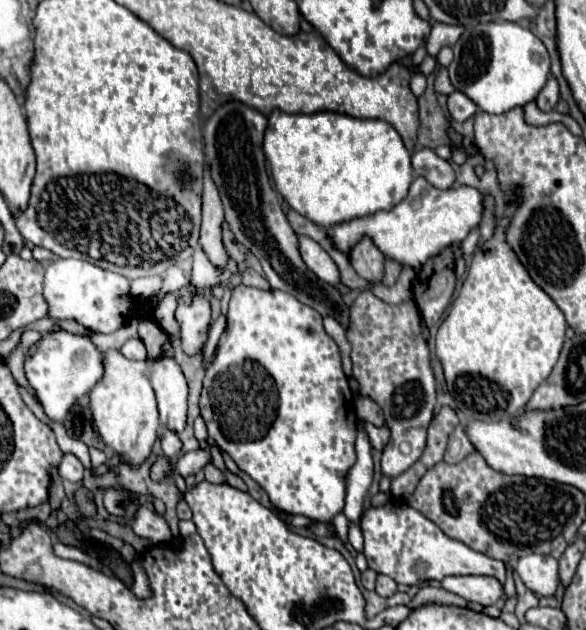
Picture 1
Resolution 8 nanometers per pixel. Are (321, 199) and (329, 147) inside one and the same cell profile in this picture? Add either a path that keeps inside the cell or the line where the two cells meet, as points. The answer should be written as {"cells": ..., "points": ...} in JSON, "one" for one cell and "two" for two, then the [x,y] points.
{"cells":"one","points":[[319,199]]}

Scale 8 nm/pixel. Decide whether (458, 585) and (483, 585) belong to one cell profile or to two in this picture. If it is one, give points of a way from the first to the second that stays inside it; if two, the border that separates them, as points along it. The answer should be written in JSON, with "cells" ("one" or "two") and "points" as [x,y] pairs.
{"cells":"one","points":[[470,583]]}

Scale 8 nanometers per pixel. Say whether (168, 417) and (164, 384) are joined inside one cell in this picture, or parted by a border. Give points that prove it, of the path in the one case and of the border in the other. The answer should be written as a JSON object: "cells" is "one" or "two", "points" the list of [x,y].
{"cells":"one","points":[[171,416]]}

